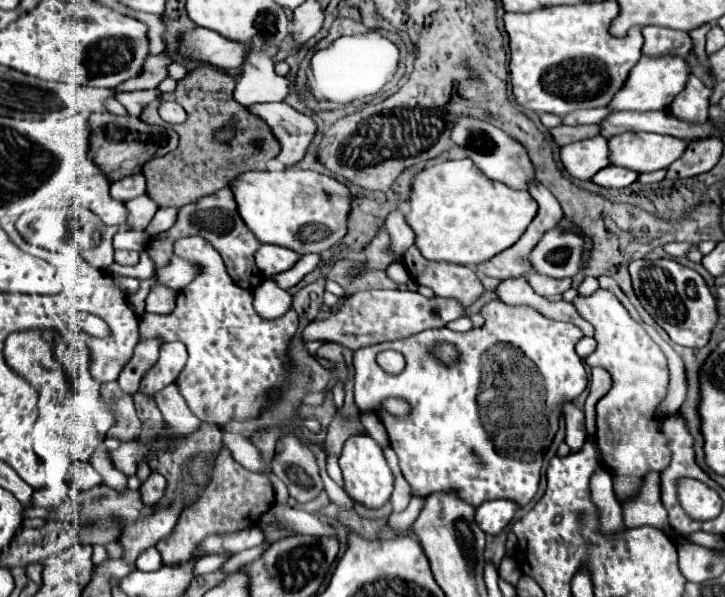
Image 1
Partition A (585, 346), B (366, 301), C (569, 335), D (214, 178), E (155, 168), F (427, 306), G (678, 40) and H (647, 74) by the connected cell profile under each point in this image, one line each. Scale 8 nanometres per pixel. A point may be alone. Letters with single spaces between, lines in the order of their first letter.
A
B F
C
D E
G
H

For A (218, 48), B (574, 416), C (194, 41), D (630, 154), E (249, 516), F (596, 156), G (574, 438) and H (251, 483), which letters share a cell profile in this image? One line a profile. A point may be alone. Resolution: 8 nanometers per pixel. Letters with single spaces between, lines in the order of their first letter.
A C
B G
D
E H
F

